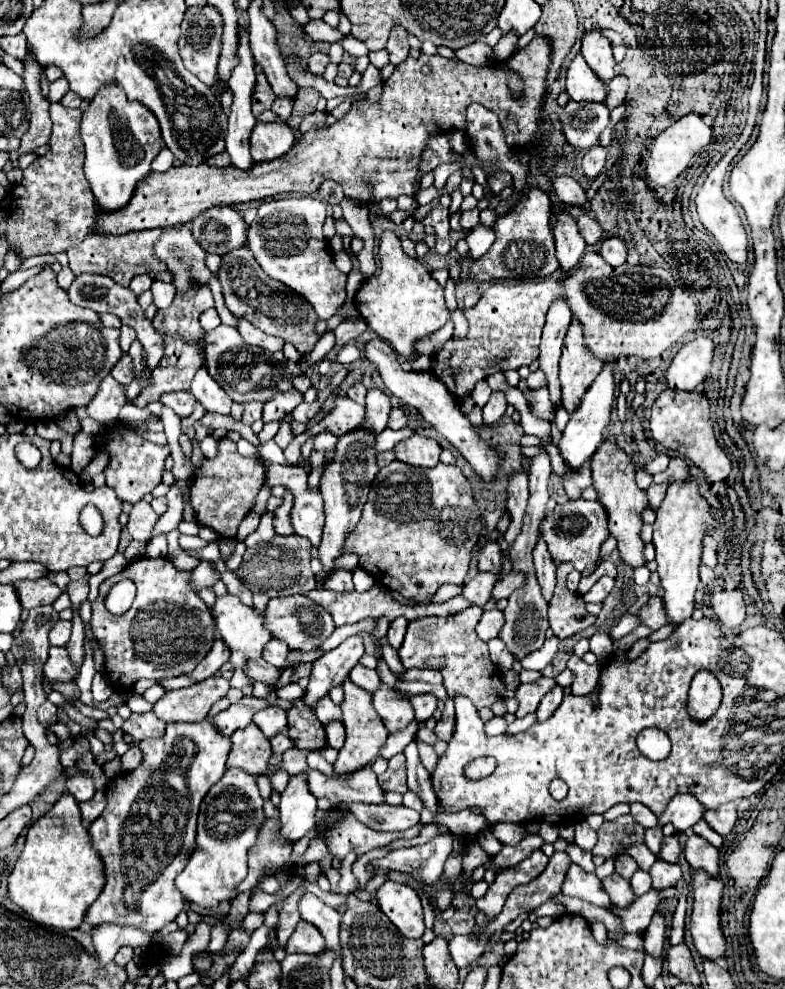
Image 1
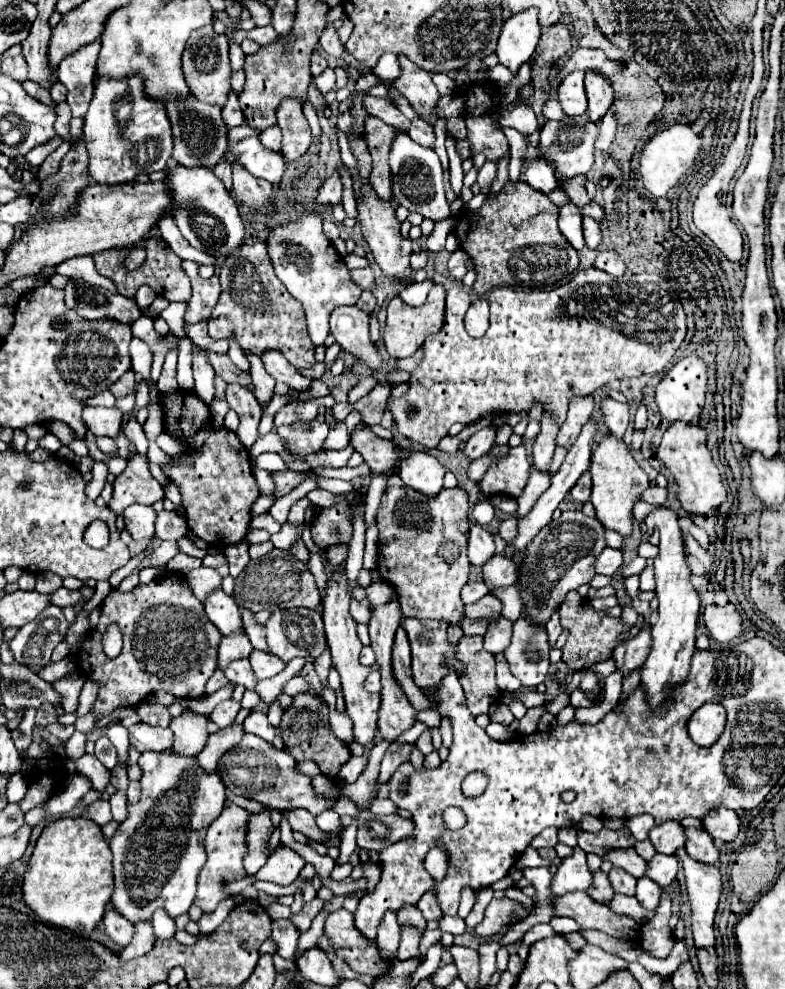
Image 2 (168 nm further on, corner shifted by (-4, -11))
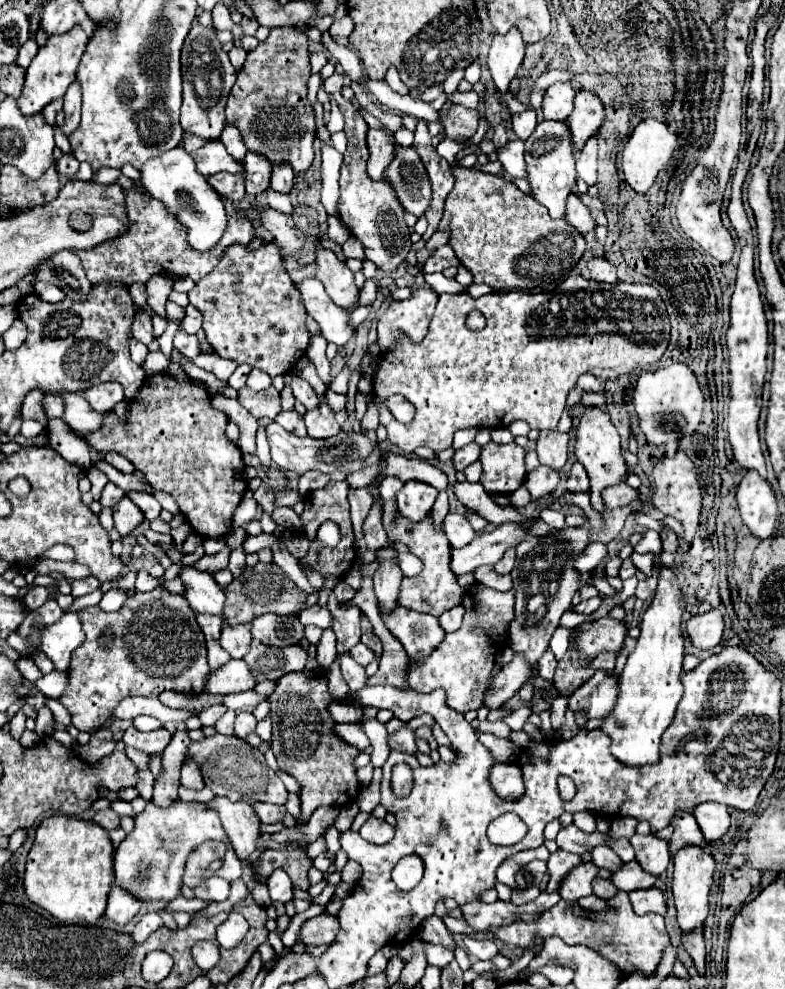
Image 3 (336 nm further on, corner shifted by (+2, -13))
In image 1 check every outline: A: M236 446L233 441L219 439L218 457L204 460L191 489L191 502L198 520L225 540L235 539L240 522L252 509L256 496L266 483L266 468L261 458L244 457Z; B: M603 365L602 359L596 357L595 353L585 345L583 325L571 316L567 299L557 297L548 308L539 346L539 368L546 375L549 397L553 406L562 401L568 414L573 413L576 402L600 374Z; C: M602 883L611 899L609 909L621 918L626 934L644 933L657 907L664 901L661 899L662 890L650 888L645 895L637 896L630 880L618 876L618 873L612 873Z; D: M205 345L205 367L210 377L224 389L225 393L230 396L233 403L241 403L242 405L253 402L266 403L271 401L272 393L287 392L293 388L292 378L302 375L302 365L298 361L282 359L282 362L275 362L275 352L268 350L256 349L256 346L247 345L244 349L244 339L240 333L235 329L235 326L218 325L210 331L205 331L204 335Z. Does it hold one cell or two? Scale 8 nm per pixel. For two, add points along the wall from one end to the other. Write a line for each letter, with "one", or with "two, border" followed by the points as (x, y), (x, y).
A: one
B: two, border (572, 317), (565, 332), (558, 364), (561, 400)
C: two, border (637, 896), (626, 907), (611, 906)
D: one

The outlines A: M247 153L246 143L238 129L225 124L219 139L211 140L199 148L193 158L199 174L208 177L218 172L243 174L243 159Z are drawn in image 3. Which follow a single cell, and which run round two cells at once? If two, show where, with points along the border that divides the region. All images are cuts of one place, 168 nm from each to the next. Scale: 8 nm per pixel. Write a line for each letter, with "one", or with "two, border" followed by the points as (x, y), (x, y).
A: two, border (219, 138), (225, 149), (242, 161)

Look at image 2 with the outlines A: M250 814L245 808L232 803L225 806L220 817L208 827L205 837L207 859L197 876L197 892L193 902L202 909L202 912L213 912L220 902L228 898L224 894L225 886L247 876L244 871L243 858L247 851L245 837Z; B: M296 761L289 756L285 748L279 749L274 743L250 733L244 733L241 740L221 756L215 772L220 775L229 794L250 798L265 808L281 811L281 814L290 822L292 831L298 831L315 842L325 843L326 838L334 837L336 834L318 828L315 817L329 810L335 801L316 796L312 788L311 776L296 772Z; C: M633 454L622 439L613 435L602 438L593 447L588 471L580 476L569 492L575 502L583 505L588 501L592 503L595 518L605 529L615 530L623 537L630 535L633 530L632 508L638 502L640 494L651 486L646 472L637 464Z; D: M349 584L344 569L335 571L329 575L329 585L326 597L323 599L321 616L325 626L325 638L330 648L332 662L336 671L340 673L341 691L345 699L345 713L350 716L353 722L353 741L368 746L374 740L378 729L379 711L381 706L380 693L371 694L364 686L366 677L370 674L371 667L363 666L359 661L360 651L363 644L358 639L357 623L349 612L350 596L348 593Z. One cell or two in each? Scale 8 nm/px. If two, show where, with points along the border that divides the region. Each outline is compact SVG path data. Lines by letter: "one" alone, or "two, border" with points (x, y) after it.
A: one
B: two, border (281, 811), (291, 807), (303, 807), (314, 817)
C: two, border (587, 472), (590, 474), (592, 483), (589, 500)
D: one

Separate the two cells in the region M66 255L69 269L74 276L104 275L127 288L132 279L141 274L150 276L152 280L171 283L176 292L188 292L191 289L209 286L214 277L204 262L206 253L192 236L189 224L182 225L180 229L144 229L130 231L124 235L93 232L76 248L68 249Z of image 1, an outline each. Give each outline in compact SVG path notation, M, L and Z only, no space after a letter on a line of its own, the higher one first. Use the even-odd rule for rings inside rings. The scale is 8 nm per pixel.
M189 224L180 229L164 229L154 242L153 252L171 273L171 284L176 292L211 284L214 275L204 262L206 253L192 236Z
M144 229L144 231L130 231L124 235L112 235L106 232L93 232L86 236L76 248L68 249L66 255L69 269L74 276L83 274L98 274L110 277L114 282L129 288L136 275L148 275L152 280L171 283L172 275L168 268L161 263L153 252L154 242L160 237L162 229Z

